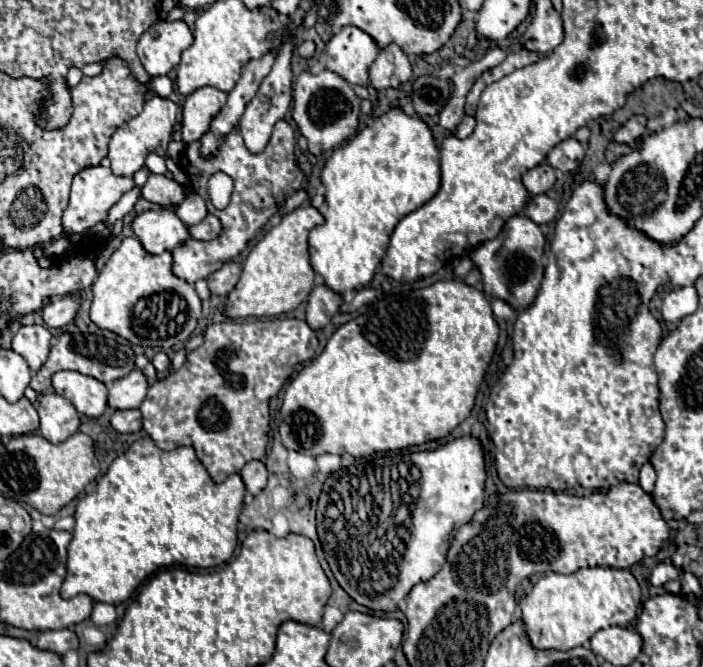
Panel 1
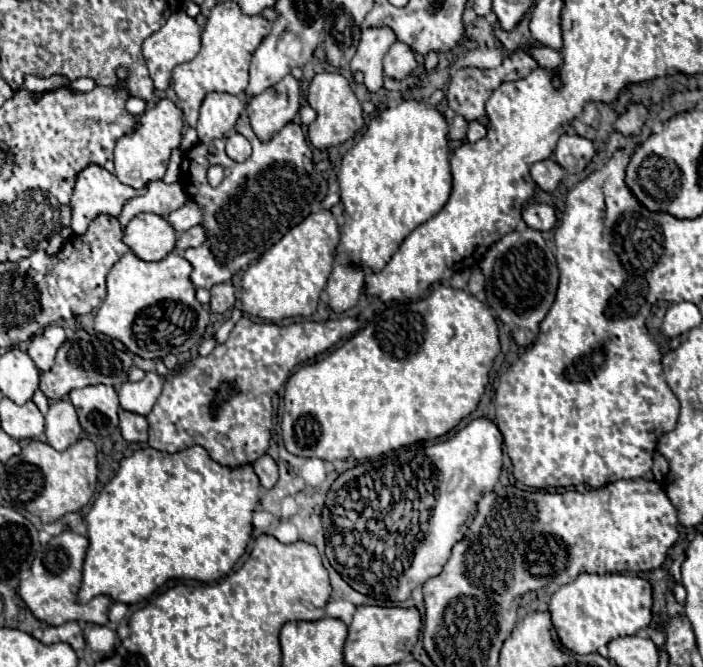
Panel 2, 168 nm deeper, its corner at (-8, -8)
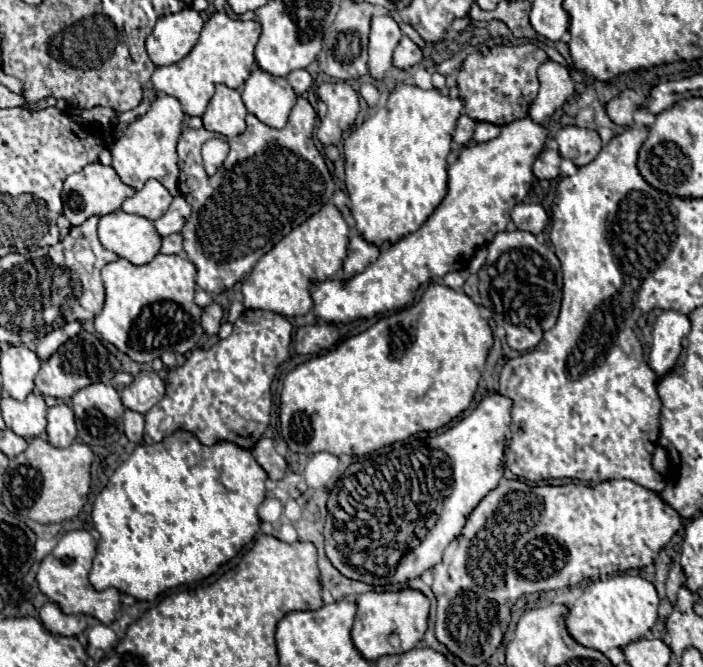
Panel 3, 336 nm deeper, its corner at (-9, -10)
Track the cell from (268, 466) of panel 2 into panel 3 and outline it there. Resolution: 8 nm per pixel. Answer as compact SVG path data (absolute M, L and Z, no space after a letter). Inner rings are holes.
M260 438L254 446L252 446L252 456L256 458L256 462L266 470L270 480L280 480L286 472L286 458L280 456L274 450L274 442L270 438Z

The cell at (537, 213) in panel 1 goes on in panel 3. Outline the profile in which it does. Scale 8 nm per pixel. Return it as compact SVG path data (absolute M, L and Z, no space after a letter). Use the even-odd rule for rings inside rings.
M518 204L512 210L512 222L518 230L540 234L548 222L548 214L540 204Z

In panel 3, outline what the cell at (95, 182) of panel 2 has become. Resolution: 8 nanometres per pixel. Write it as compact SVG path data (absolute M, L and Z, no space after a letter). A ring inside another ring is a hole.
M100 162L84 166L80 172L70 174L64 180L64 190L62 190L62 202L64 202L64 216L72 226L82 224L90 216L104 216L110 212L120 210L120 204L132 196L134 190L126 186L120 176L116 176L116 170L112 166L104 166Z

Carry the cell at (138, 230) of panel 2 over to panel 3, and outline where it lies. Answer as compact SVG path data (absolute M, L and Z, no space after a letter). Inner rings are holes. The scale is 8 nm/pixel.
M116 210L98 222L102 246L132 264L146 264L160 252L162 238L148 218Z

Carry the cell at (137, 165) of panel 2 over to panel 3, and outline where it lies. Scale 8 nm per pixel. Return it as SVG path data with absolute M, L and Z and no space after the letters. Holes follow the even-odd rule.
M158 94L156 100L150 104L148 112L140 118L136 118L132 124L126 126L126 130L120 134L120 140L112 144L112 168L118 172L124 184L132 186L134 190L140 190L150 178L156 178L162 182L172 196L178 196L178 154L176 154L176 142L182 130L184 112L176 98L168 94Z

